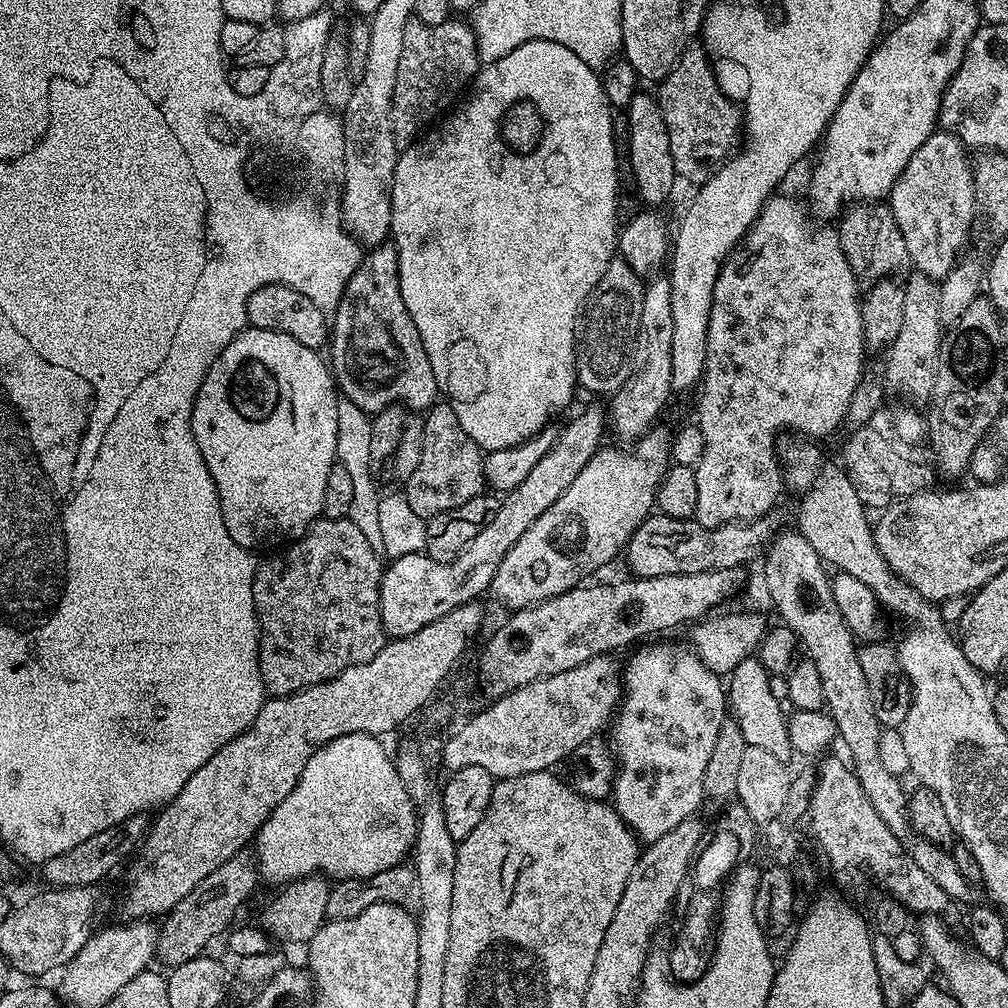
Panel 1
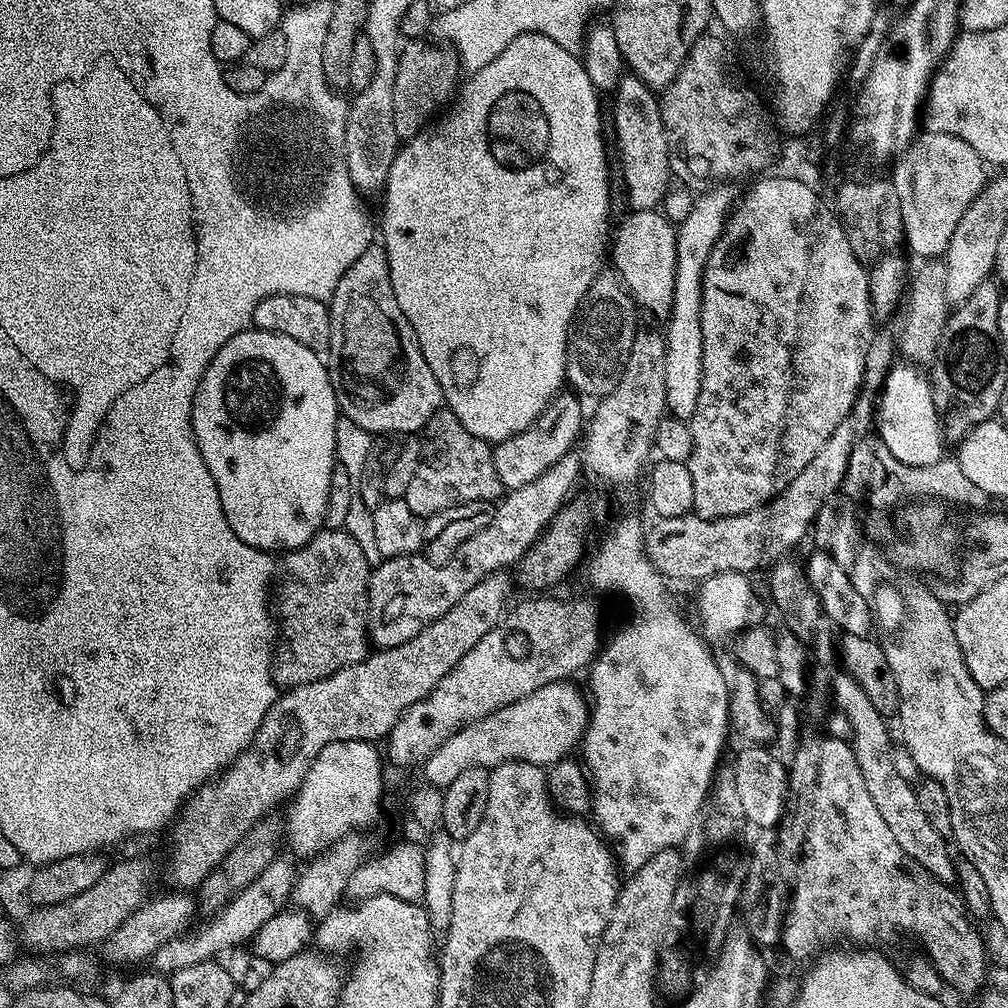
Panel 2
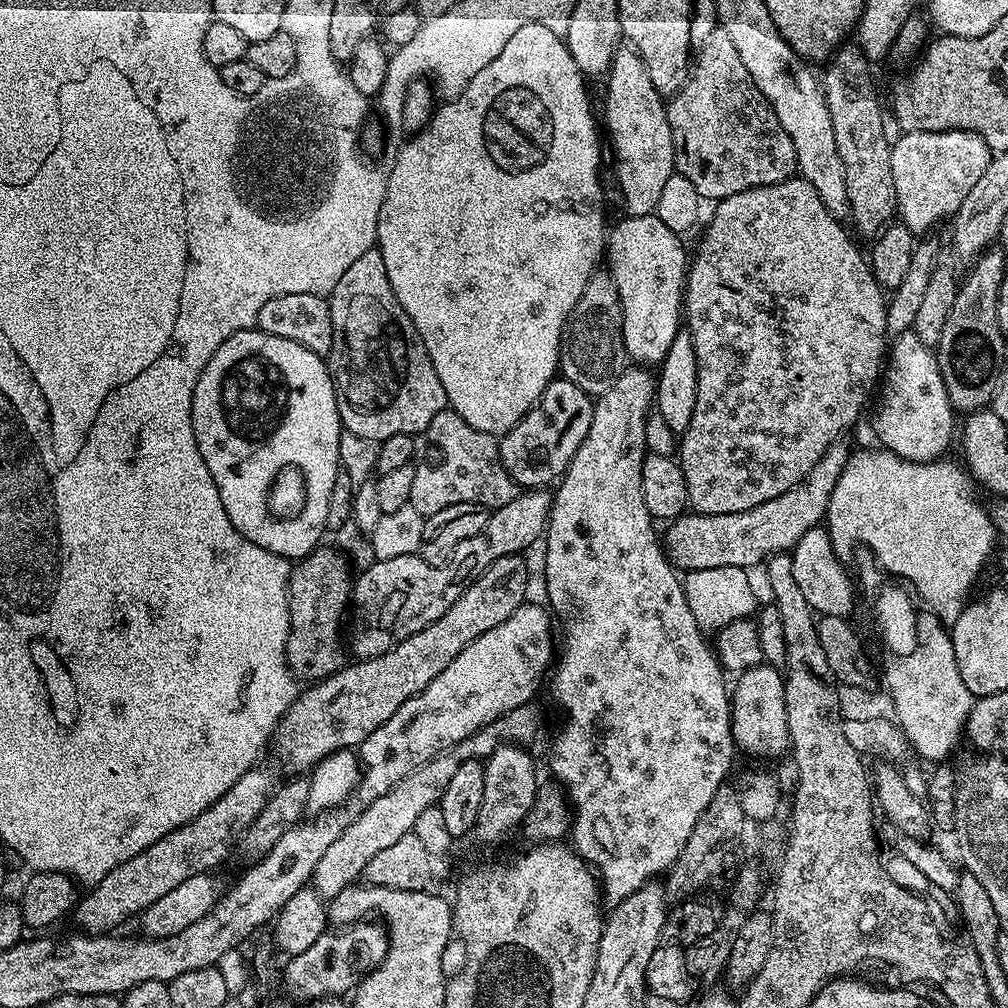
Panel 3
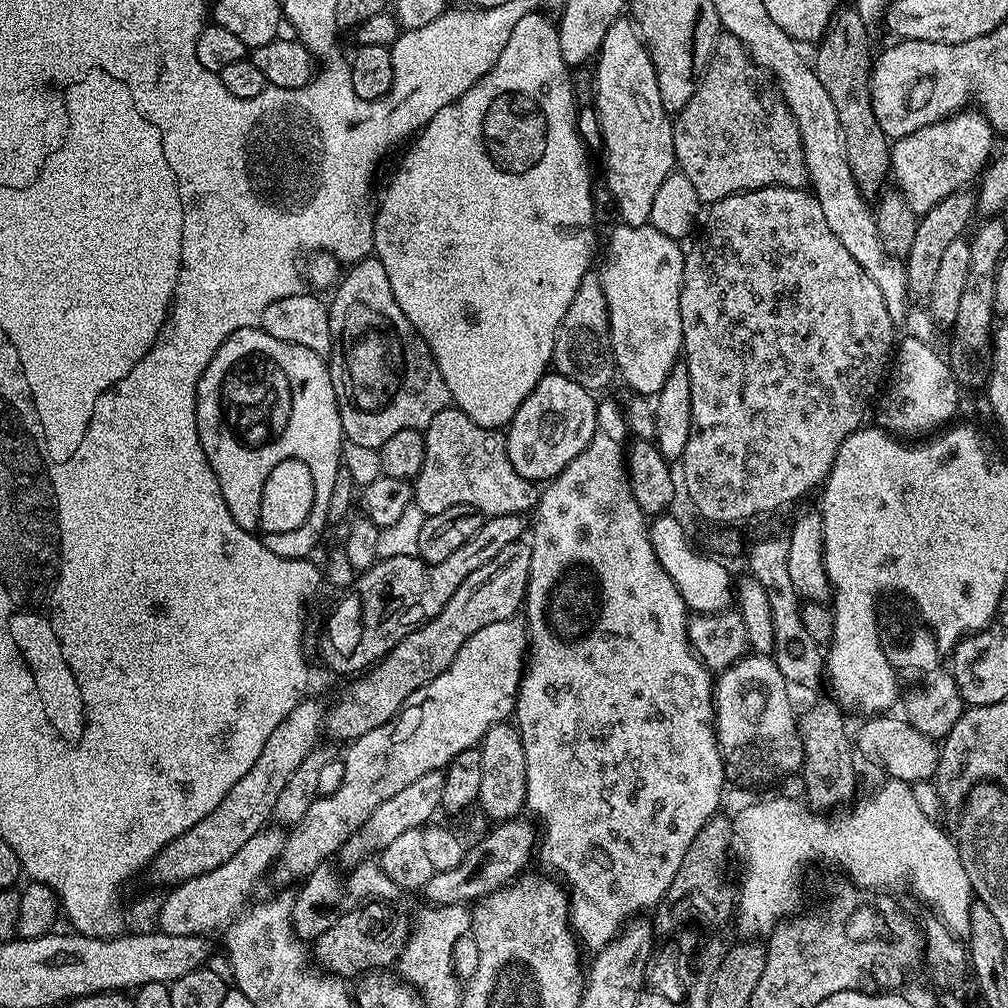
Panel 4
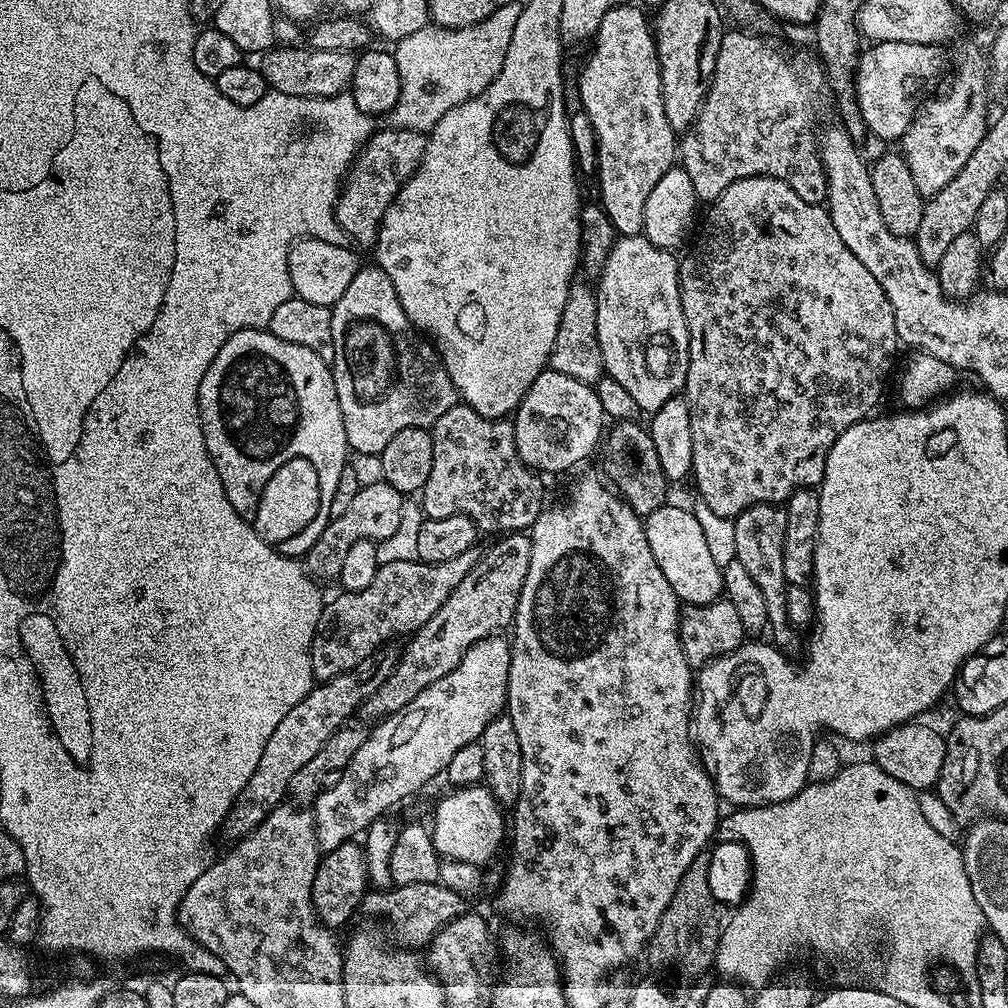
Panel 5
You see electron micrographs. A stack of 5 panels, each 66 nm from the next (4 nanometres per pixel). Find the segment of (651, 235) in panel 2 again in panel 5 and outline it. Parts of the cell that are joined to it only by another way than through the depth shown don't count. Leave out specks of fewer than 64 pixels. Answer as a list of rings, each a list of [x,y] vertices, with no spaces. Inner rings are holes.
[[[643,234],[639,236],[620,236],[612,245],[610,254],[604,263],[604,269],[600,272],[598,283],[600,288],[595,289],[596,305],[598,306],[598,344],[602,350],[602,362],[606,376],[614,379],[634,398],[639,411],[644,414],[651,414],[666,406],[670,398],[681,395],[686,382],[686,370],[690,362],[690,330],[686,326],[686,314],[682,314],[682,298],[680,297],[680,260],[675,251],[667,248],[659,248],[654,242],[647,239]]]

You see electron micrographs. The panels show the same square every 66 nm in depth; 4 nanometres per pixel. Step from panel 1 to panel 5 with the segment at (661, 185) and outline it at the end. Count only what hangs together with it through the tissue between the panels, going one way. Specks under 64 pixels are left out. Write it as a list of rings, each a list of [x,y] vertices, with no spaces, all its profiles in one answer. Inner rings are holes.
[[[632,2],[624,5],[616,5],[610,9],[601,25],[598,26],[594,37],[596,45],[592,48],[592,53],[588,56],[588,61],[584,64],[584,69],[580,72],[580,104],[584,107],[584,112],[588,115],[588,120],[592,123],[592,132],[596,135],[596,164],[600,167],[600,197],[599,203],[602,205],[608,220],[616,227],[620,236],[639,236],[644,230],[644,213],[646,211],[646,200],[650,197],[650,192],[661,181],[662,176],[670,171],[678,160],[678,133],[666,122],[666,110],[662,110],[662,78],[660,77],[660,63],[656,53],[656,38],[653,25],[644,17],[643,7],[635,8]]]

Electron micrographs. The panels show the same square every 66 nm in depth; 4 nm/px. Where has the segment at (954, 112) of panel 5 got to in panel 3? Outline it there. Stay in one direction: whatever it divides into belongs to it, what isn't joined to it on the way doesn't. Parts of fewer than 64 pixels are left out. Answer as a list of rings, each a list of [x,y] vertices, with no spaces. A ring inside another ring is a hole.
[[[950,130],[949,132],[904,132],[900,134],[900,137],[895,137],[892,144],[892,157],[890,158],[890,166],[894,170],[894,190],[896,191],[896,210],[899,219],[910,229],[914,234],[928,234],[935,224],[940,224],[951,221],[955,217],[956,212],[962,206],[962,202],[966,202],[966,194],[970,194],[970,190],[973,189],[978,183],[978,178],[982,178],[982,174],[986,174],[986,166],[992,161],[993,158],[992,149],[986,146],[986,142],[978,134],[973,132],[963,132],[962,130]]]

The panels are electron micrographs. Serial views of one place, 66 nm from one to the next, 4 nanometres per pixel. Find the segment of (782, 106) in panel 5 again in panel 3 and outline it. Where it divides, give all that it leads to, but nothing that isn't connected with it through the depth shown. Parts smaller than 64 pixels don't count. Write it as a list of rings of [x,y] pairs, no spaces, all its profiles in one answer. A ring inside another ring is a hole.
[[[717,26],[706,42],[696,49],[688,81],[670,97],[666,107],[674,146],[675,171],[694,186],[701,201],[719,202],[730,198],[730,194],[782,184],[797,175],[794,142],[790,142],[790,134],[786,134],[782,122],[778,122],[774,110],[758,86],[754,86],[746,66],[742,66],[742,58],[738,58],[734,42],[730,42],[724,28]]]

